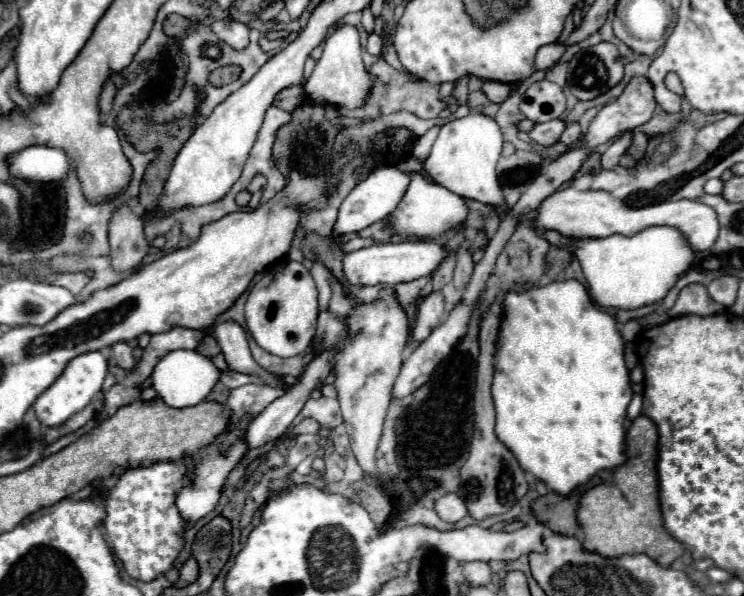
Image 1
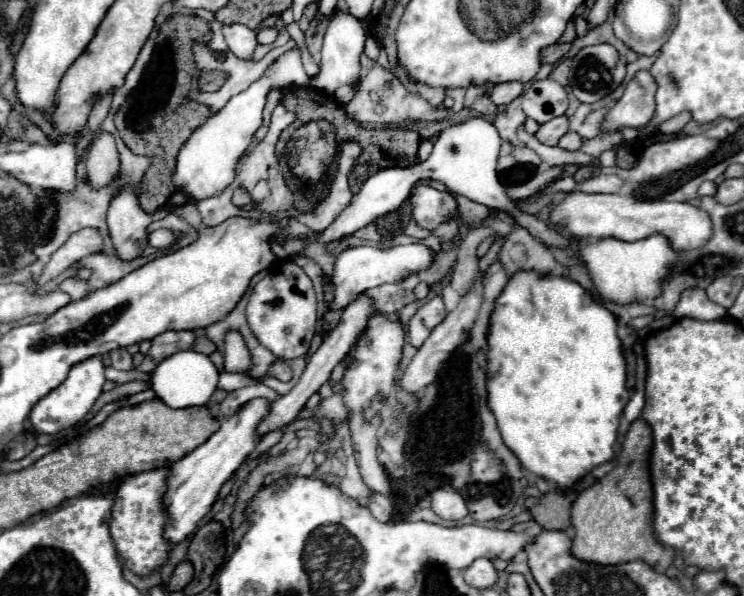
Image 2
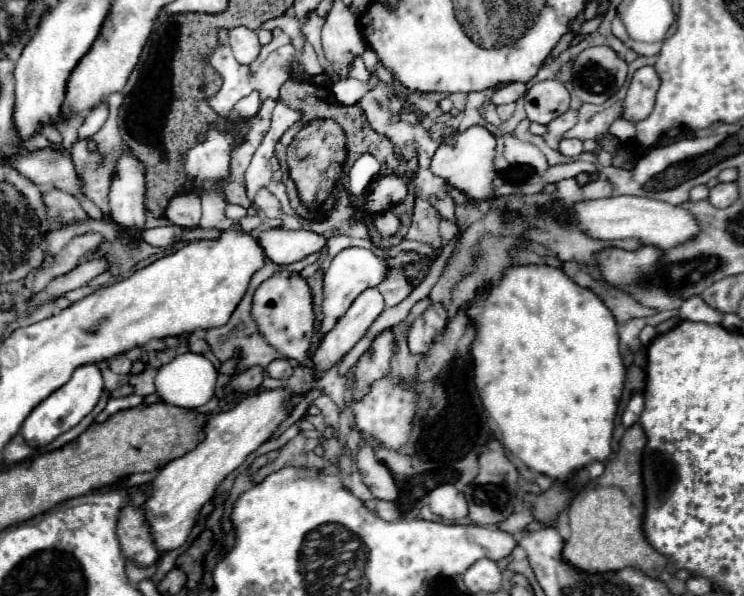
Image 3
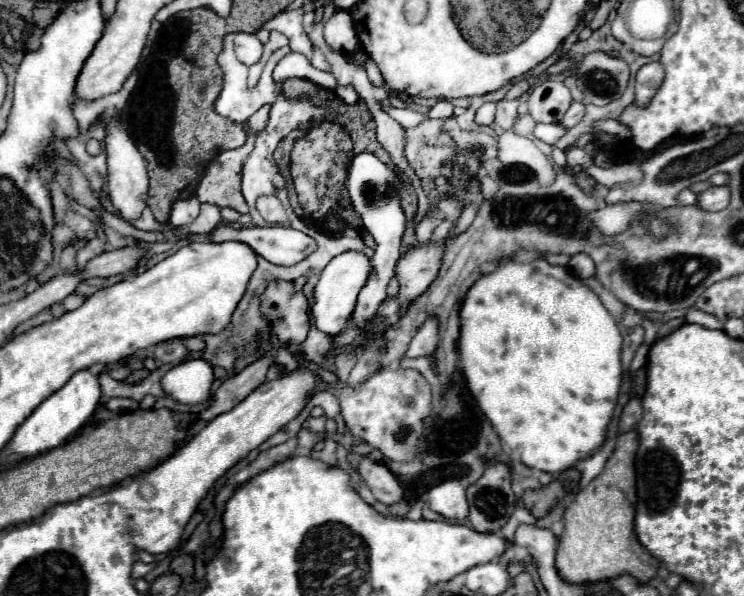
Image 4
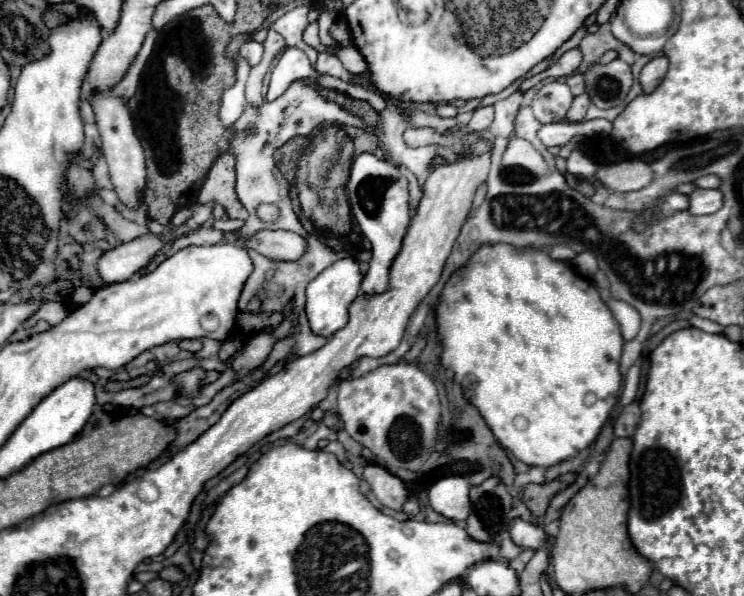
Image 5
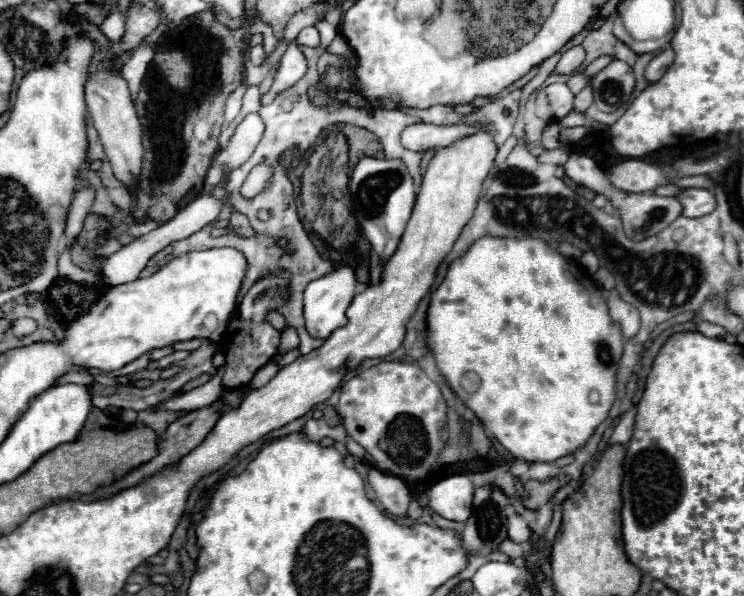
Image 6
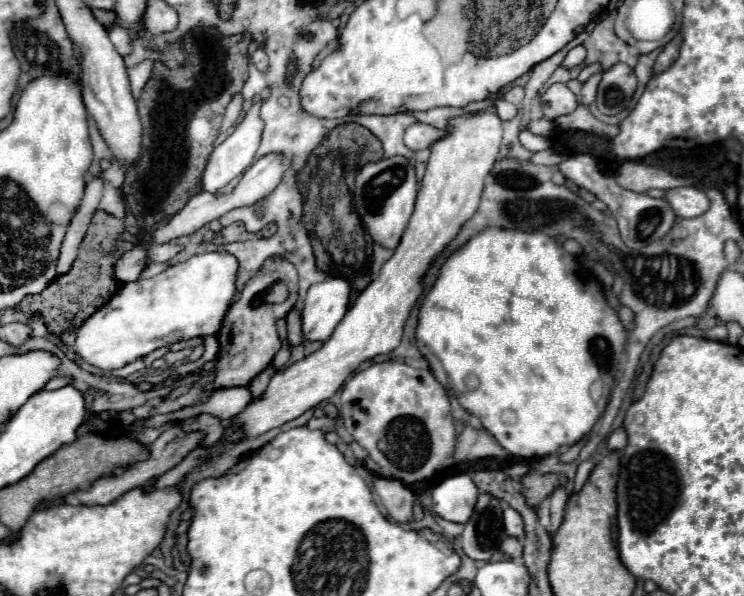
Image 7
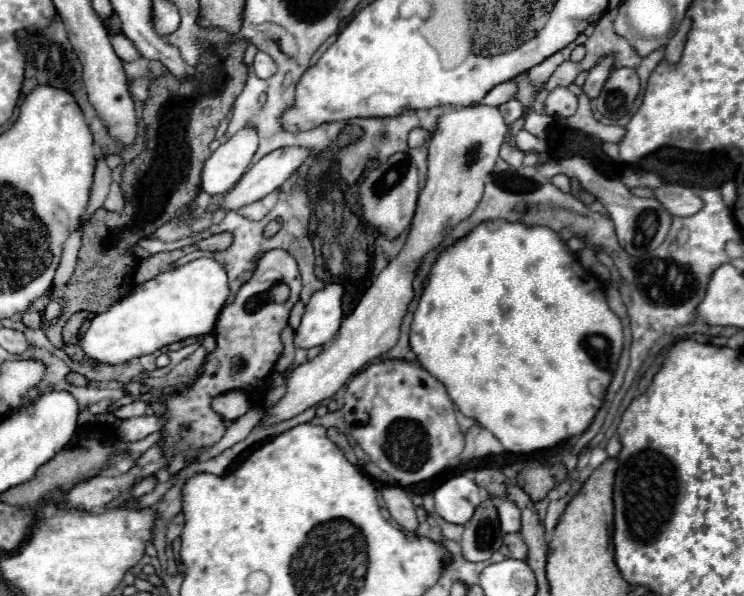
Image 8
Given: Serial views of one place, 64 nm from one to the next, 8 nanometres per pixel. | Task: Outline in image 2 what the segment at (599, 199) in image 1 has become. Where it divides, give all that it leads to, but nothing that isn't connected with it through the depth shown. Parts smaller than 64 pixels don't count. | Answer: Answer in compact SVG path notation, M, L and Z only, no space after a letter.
M570 192L554 210L548 220L552 226L566 226L566 230L576 238L604 240L616 238L624 242L636 242L660 234L668 238L674 250L700 248L712 236L712 222L708 214L686 202L666 202L666 200L642 200L632 194L582 194Z

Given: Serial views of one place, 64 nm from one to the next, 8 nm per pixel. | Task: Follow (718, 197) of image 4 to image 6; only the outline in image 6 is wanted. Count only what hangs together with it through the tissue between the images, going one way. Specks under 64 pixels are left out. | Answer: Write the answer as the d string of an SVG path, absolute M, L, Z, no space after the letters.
M684 188L680 194L676 194L676 198L682 204L682 216L686 218L704 216L716 206L712 192L704 188Z

